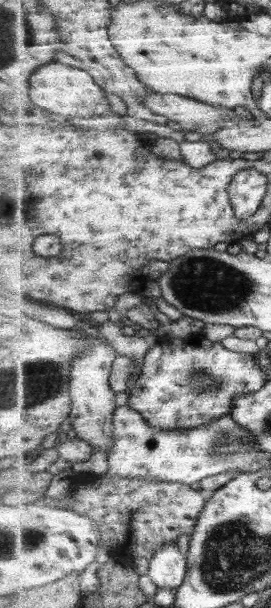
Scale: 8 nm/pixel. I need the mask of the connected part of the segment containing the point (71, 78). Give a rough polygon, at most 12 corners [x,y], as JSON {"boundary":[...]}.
{"boundary":[[56,61],[30,78],[37,112],[84,123],[111,113],[106,92],[83,69]]}

